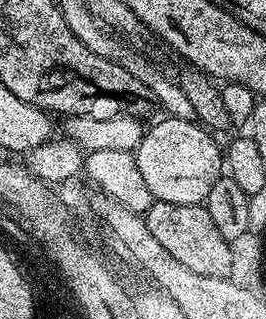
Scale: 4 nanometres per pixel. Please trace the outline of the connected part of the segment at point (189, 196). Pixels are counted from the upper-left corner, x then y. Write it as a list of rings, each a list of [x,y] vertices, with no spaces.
[[[162,118],[159,124],[154,124],[142,133],[142,140],[136,149],[136,159],[140,166],[140,174],[148,190],[154,195],[155,200],[164,202],[180,202],[181,204],[203,203],[212,190],[212,186],[218,181],[218,177],[224,172],[224,152],[213,140],[211,133],[202,124],[194,120],[176,120],[173,118]]]

